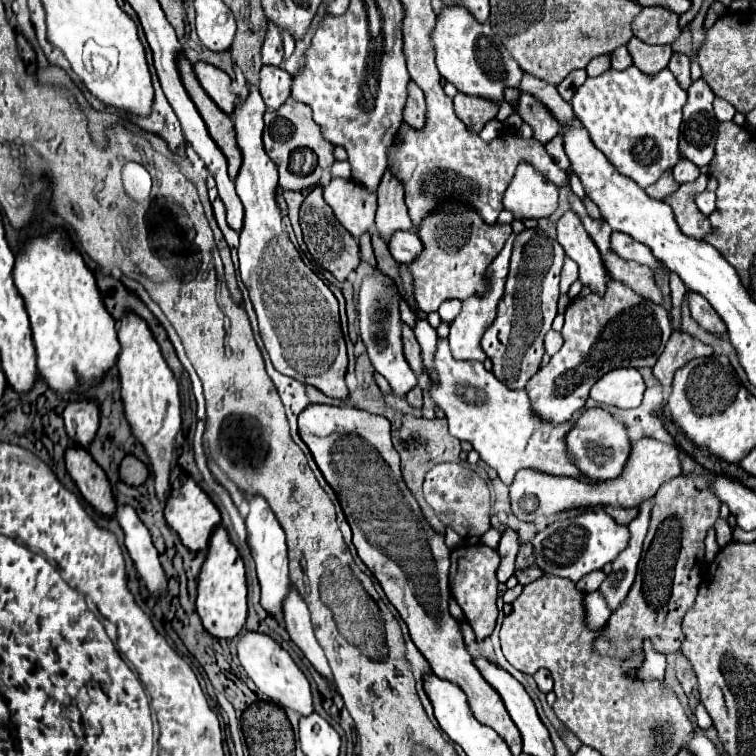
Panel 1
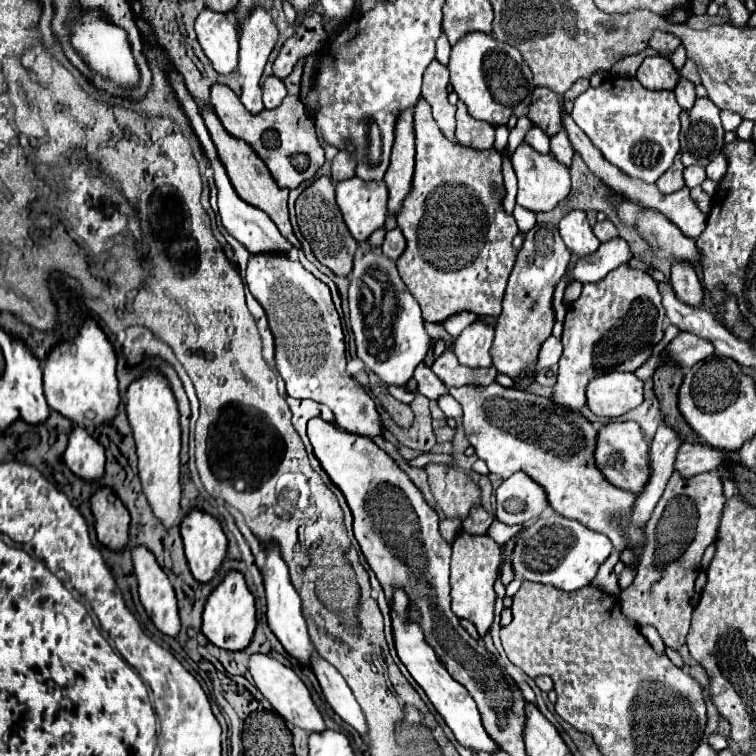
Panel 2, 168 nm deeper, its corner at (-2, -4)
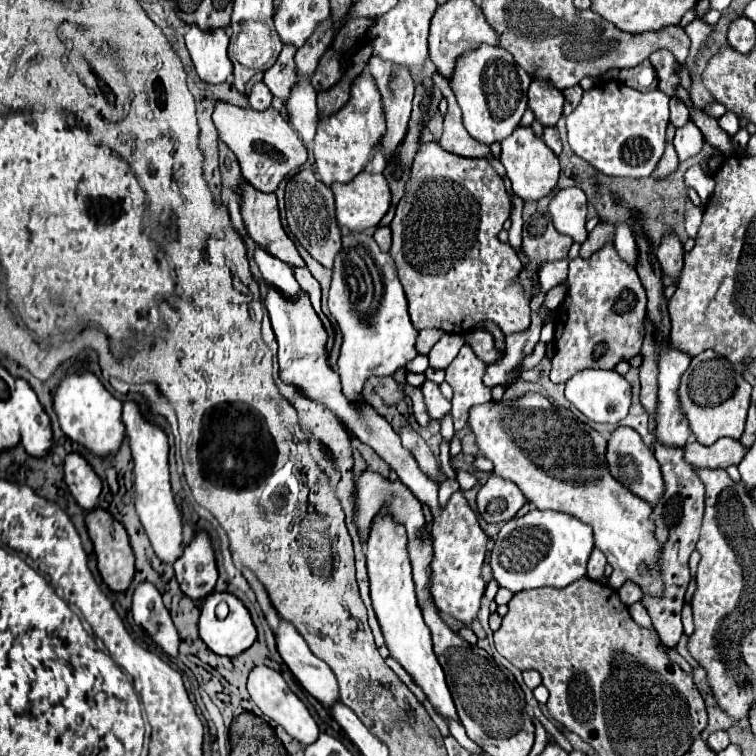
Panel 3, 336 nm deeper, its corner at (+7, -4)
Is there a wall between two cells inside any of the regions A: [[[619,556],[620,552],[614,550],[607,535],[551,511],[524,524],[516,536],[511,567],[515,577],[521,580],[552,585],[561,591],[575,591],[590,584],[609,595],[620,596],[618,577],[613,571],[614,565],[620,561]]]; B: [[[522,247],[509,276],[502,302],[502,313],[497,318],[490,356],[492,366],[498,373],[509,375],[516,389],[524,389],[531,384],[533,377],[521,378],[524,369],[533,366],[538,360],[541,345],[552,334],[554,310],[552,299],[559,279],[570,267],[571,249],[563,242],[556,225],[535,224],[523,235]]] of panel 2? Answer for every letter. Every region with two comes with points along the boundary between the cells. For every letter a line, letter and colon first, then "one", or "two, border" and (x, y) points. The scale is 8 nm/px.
A: two, border (613, 549), (598, 567), (590, 583)
B: one

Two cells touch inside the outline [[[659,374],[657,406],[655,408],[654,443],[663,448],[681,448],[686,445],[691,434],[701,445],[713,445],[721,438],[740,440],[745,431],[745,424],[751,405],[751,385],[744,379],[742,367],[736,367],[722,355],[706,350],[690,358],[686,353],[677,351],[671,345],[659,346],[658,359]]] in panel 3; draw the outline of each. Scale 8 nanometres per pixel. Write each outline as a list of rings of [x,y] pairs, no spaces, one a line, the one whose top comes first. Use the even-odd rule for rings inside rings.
[[[671,345],[659,346],[658,367],[659,374],[657,406],[655,408],[655,431],[653,433],[654,443],[660,444],[663,448],[681,448],[686,445],[691,436],[689,425],[687,425],[686,416],[683,416],[679,410],[678,388],[682,374],[690,365],[691,358],[682,351],[677,351]]]
[[[706,350],[691,358],[680,378],[679,410],[686,416],[691,434],[701,445],[713,445],[721,438],[740,440],[751,405],[751,385],[744,379],[742,367],[736,367],[722,355]]]

